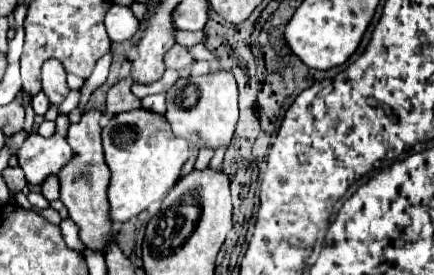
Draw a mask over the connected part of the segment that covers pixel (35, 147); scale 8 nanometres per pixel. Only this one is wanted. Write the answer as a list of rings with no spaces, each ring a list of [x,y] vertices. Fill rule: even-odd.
[[[58,115],[56,123],[56,133],[52,137],[42,137],[36,133],[30,133],[22,147],[18,149],[18,161],[20,167],[26,173],[28,183],[40,185],[48,175],[58,173],[64,163],[72,159],[72,149],[68,147],[66,141],[66,131],[68,131],[68,117]]]

